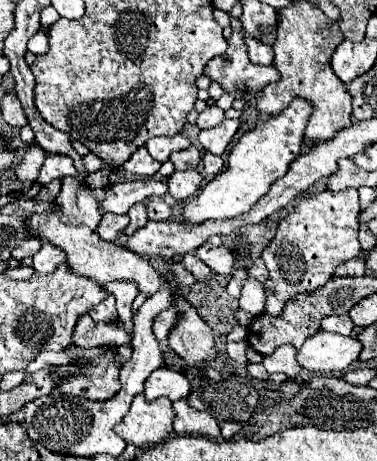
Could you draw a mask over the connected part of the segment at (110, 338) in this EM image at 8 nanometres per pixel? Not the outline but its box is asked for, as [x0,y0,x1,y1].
[72,314,130,348]

